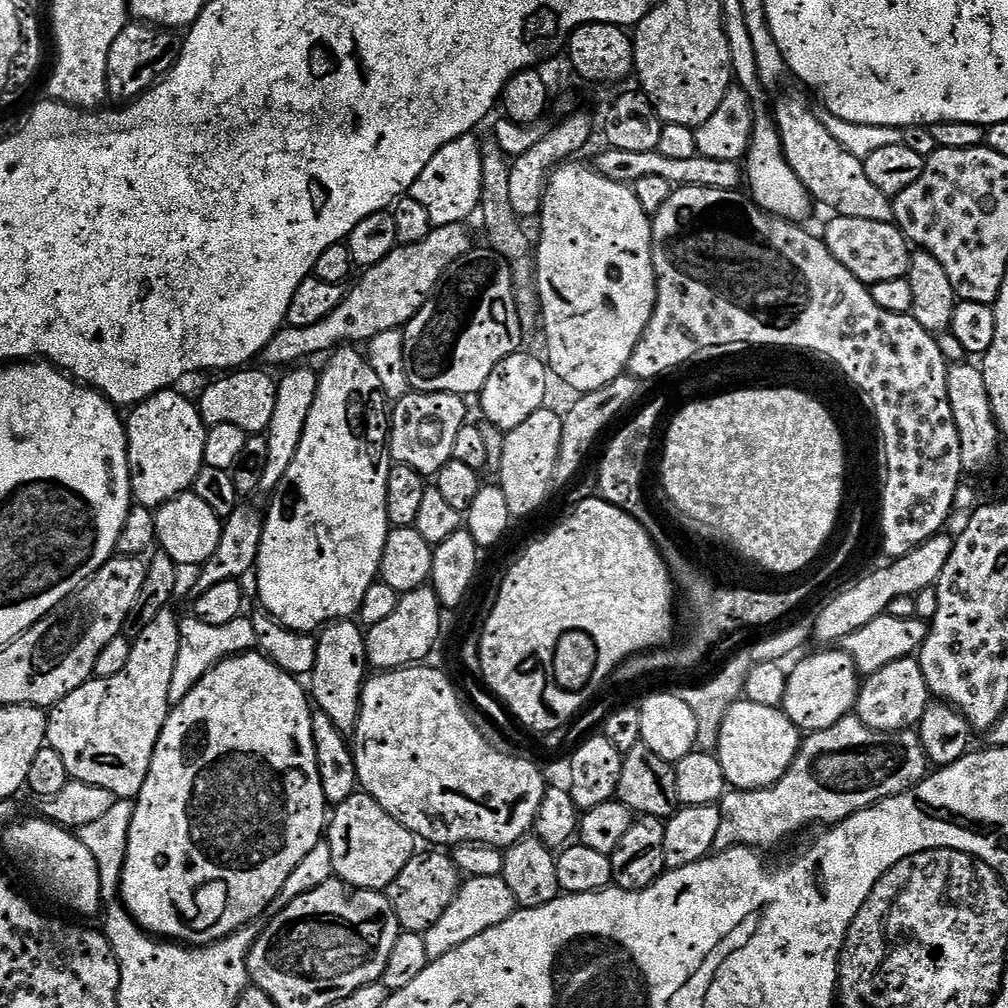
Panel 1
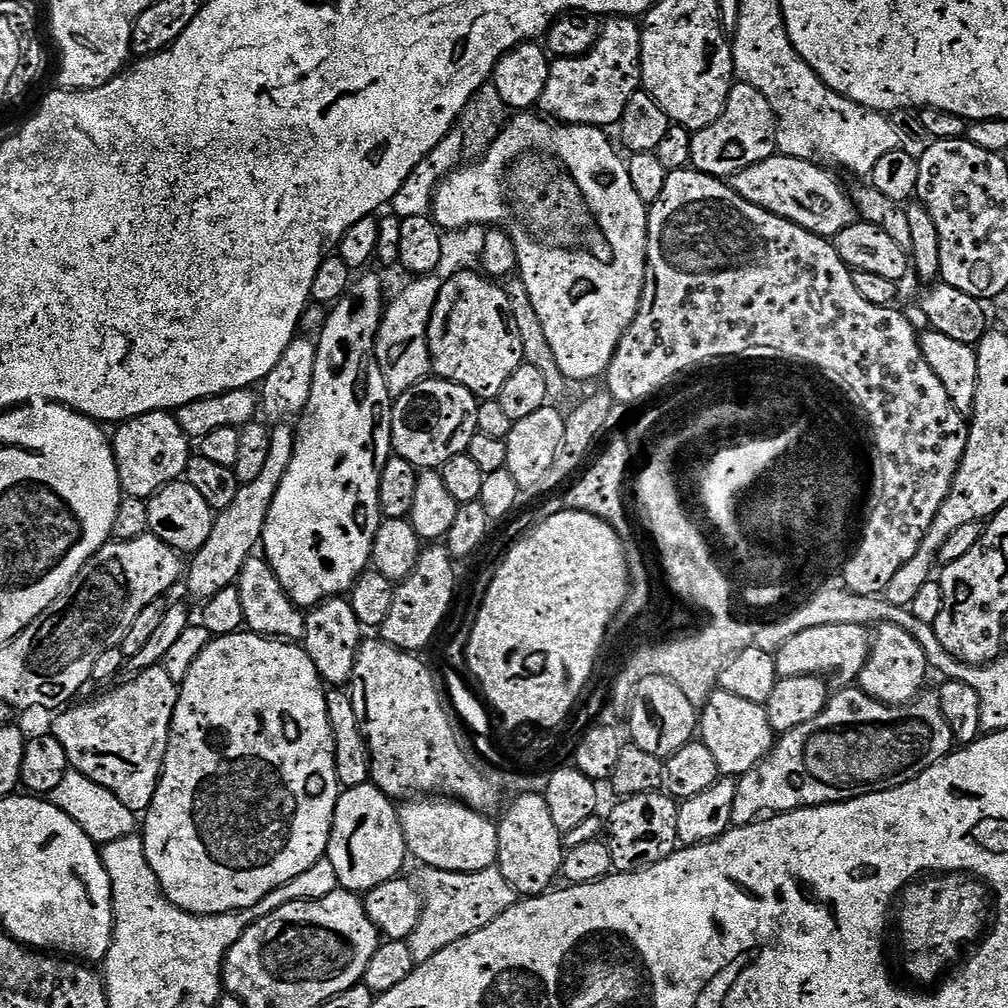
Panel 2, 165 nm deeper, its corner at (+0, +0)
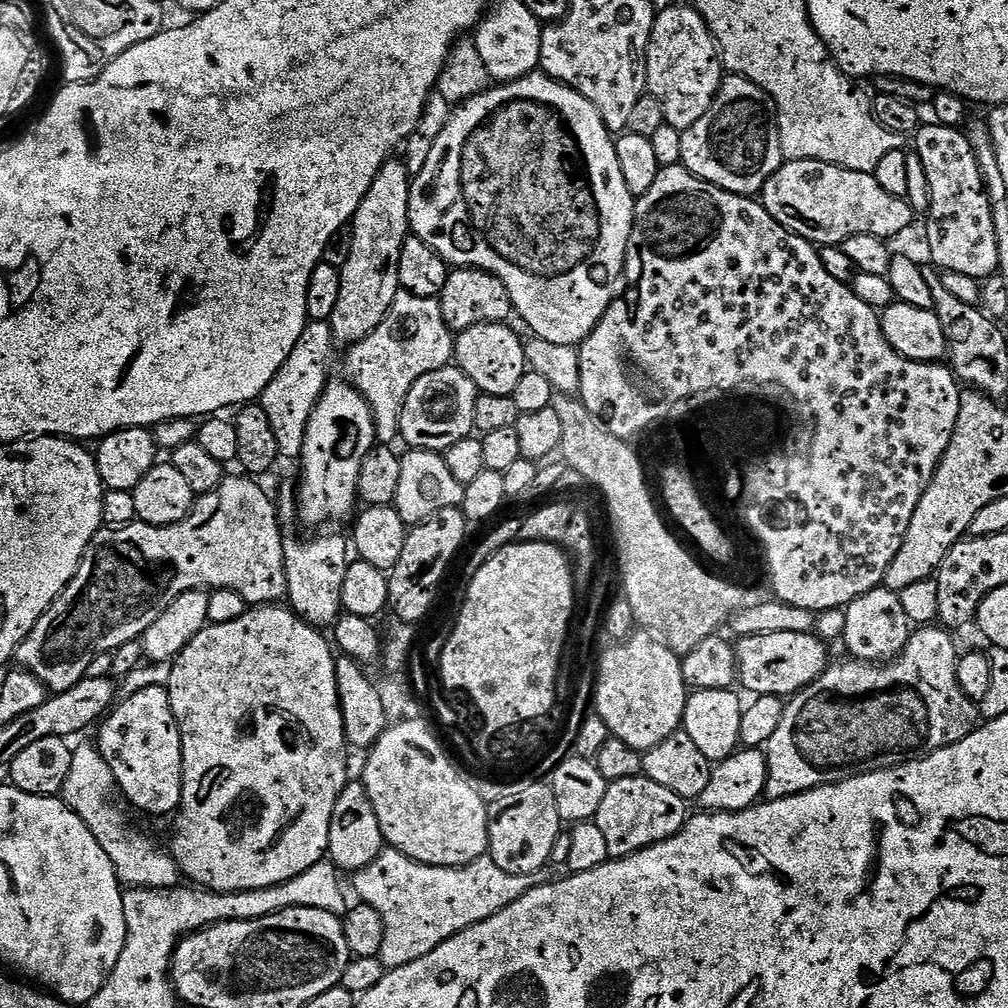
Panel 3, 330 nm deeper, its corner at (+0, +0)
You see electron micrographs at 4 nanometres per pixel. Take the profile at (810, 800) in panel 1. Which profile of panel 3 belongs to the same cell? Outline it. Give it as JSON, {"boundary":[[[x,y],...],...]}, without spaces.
{"boundary":[[[920,626],[912,633],[912,637],[906,642],[904,651],[897,654],[893,660],[887,662],[869,662],[847,658],[841,664],[833,663],[824,671],[818,679],[810,686],[806,686],[801,692],[797,692],[785,703],[784,717],[782,722],[778,722],[778,730],[774,730],[772,737],[768,739],[766,745],[766,755],[768,757],[768,777],[764,787],[764,796],[769,800],[781,800],[787,796],[793,796],[799,792],[809,792],[815,788],[821,788],[827,784],[837,784],[843,780],[848,780],[852,776],[861,776],[867,772],[877,772],[893,768],[899,764],[909,764],[912,760],[918,760],[921,756],[929,756],[940,748],[945,748],[951,744],[962,742],[981,723],[982,717],[977,701],[966,698],[962,686],[958,686],[958,674],[956,673],[956,662],[958,651],[956,644],[952,641],[953,633],[940,626]]]}

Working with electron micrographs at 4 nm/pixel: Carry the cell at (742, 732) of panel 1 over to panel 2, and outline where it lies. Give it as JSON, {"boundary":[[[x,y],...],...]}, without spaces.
{"boundary":[[[723,690],[713,692],[704,703],[698,716],[698,736],[706,750],[714,754],[714,762],[718,762],[721,773],[728,778],[742,777],[751,768],[758,767],[774,747],[767,707]]]}

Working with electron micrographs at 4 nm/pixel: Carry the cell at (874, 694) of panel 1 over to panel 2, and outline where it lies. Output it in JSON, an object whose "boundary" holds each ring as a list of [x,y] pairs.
{"boundary":[[[882,624],[875,629],[872,653],[868,655],[858,686],[870,698],[883,704],[911,704],[925,691],[924,679],[928,675],[928,659],[922,646],[918,646],[918,642],[914,642],[914,638],[910,638],[910,634],[902,630],[902,626]]]}

